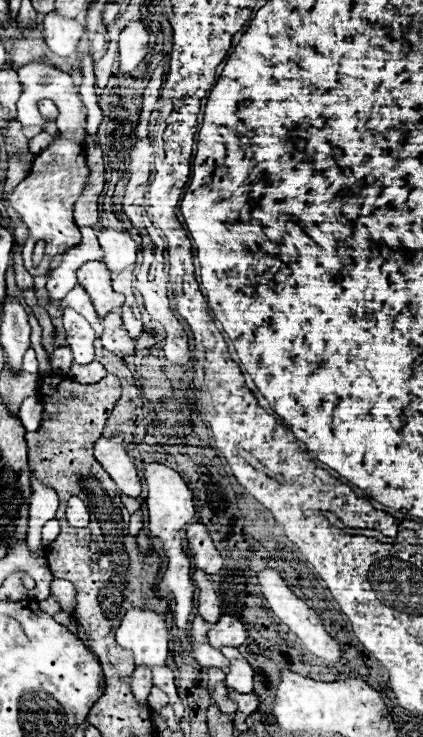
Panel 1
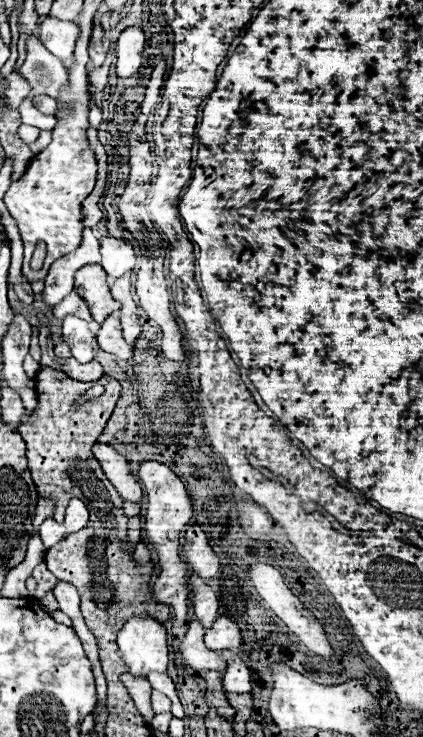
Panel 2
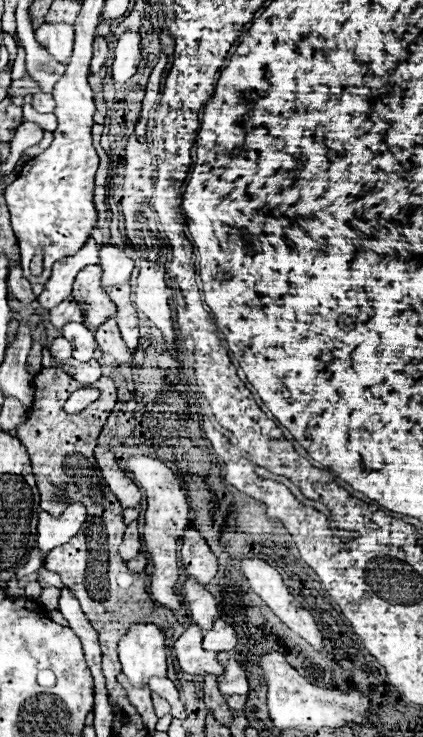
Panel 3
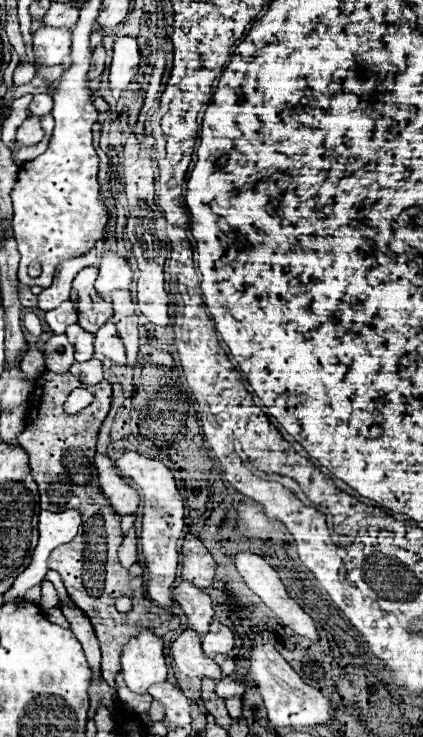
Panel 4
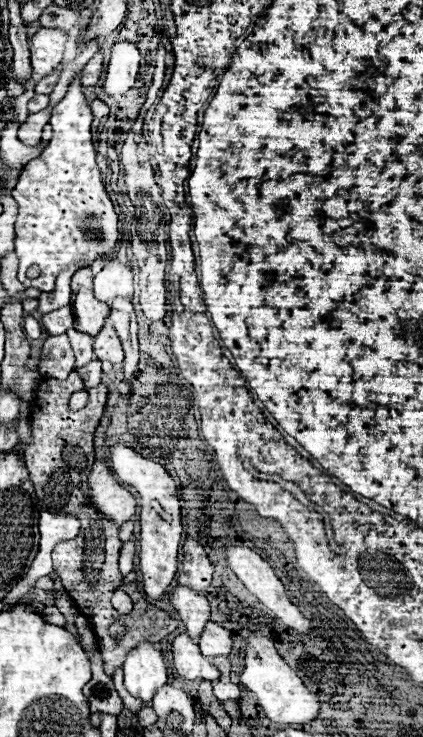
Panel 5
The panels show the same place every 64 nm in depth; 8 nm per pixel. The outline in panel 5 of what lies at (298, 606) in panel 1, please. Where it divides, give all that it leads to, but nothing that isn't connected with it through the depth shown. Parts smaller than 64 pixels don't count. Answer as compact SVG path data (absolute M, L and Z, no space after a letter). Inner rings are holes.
M234 546L234 548L228 548L228 566L234 570L234 574L244 582L244 586L264 604L268 606L276 618L280 618L288 628L300 632L300 634L310 634L310 620L304 618L304 614L298 610L296 604L292 604L286 596L286 590L284 590L284 584L278 580L278 576L274 574L272 566L262 558L258 556L254 550L246 548L246 546Z

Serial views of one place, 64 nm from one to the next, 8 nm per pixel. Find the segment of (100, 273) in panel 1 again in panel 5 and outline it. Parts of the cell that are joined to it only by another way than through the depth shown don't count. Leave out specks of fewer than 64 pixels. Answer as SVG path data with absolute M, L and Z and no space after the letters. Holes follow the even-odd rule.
M80 268L72 278L72 308L76 314L74 328L96 336L104 326L104 320L110 316L110 306L94 298L92 290L94 272L90 268Z

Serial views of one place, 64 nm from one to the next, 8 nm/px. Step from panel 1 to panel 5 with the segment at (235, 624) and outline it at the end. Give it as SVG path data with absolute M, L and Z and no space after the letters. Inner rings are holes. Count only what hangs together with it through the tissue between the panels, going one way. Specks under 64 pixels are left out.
M208 622L204 634L200 636L200 650L206 658L226 656L232 650L232 636L226 628L218 626L216 622Z

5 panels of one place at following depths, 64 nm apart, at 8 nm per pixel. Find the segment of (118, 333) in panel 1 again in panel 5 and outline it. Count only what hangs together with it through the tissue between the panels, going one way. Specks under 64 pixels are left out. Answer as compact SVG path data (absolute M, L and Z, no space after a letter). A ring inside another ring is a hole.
M104 324L104 328L94 336L94 354L98 360L108 360L118 366L124 362L124 350L112 324Z

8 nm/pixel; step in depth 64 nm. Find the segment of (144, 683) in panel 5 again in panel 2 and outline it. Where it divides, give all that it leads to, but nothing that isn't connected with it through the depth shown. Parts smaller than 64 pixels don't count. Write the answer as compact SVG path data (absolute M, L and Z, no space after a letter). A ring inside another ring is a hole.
M132 616L116 638L124 662L134 676L148 676L152 670L166 670L168 640L166 628L154 618Z

